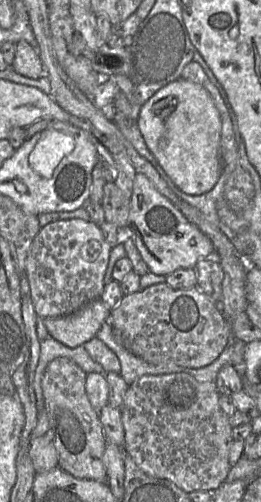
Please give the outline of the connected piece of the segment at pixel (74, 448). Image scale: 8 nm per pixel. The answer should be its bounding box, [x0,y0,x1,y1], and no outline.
[42,357,106,482]

